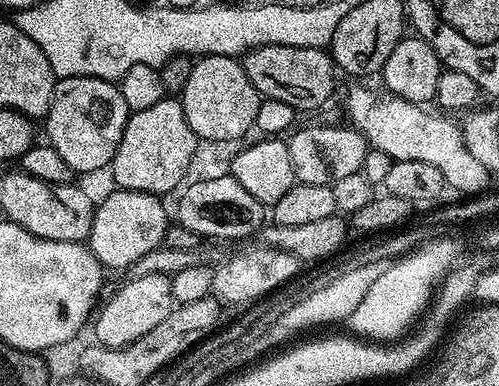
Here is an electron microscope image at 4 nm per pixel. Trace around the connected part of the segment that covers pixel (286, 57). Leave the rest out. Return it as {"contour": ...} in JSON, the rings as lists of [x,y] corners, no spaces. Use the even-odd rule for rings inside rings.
{"contour":[[[265,46],[252,48],[241,60],[249,82],[264,100],[276,100],[293,106],[296,113],[311,112],[319,108],[335,92],[337,69],[328,53],[322,48],[301,46]]]}

